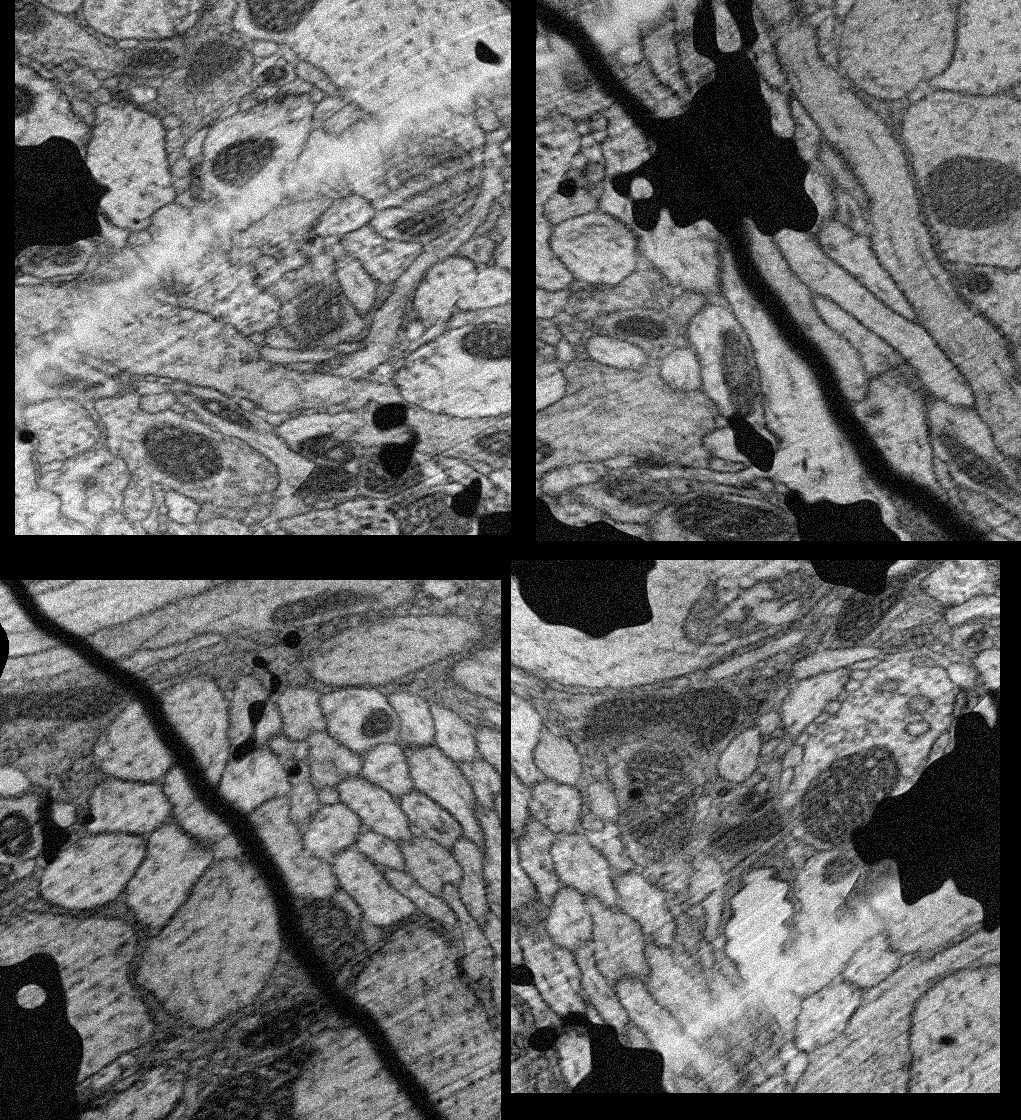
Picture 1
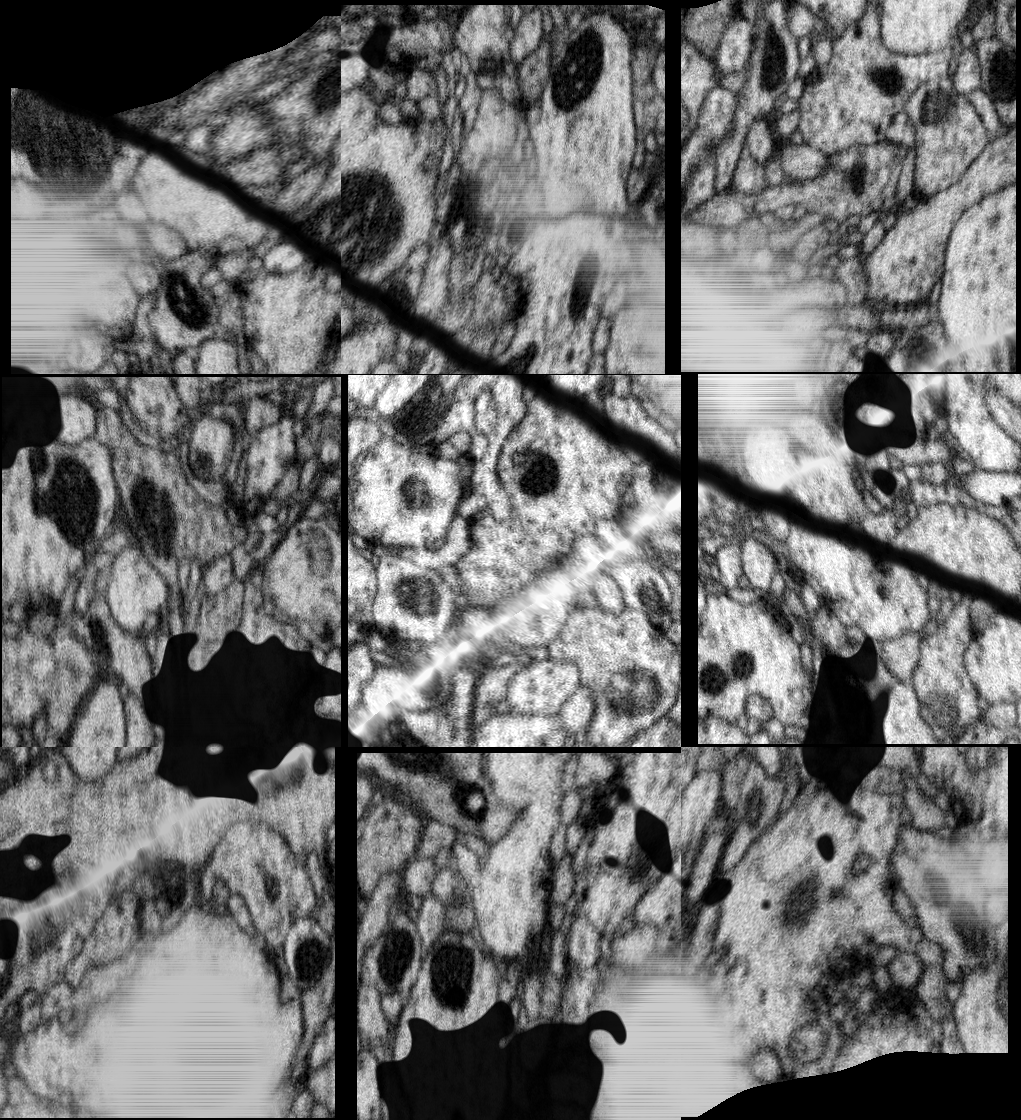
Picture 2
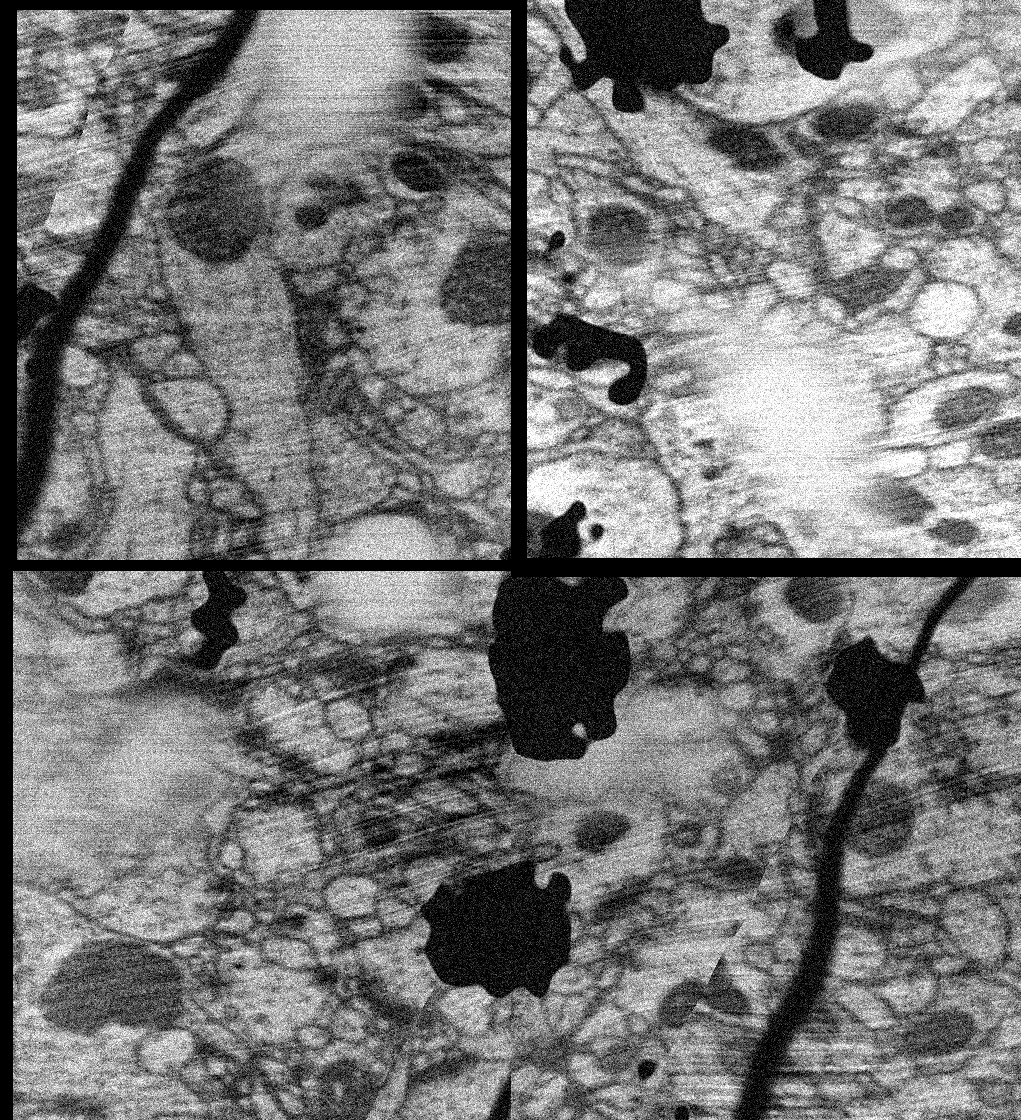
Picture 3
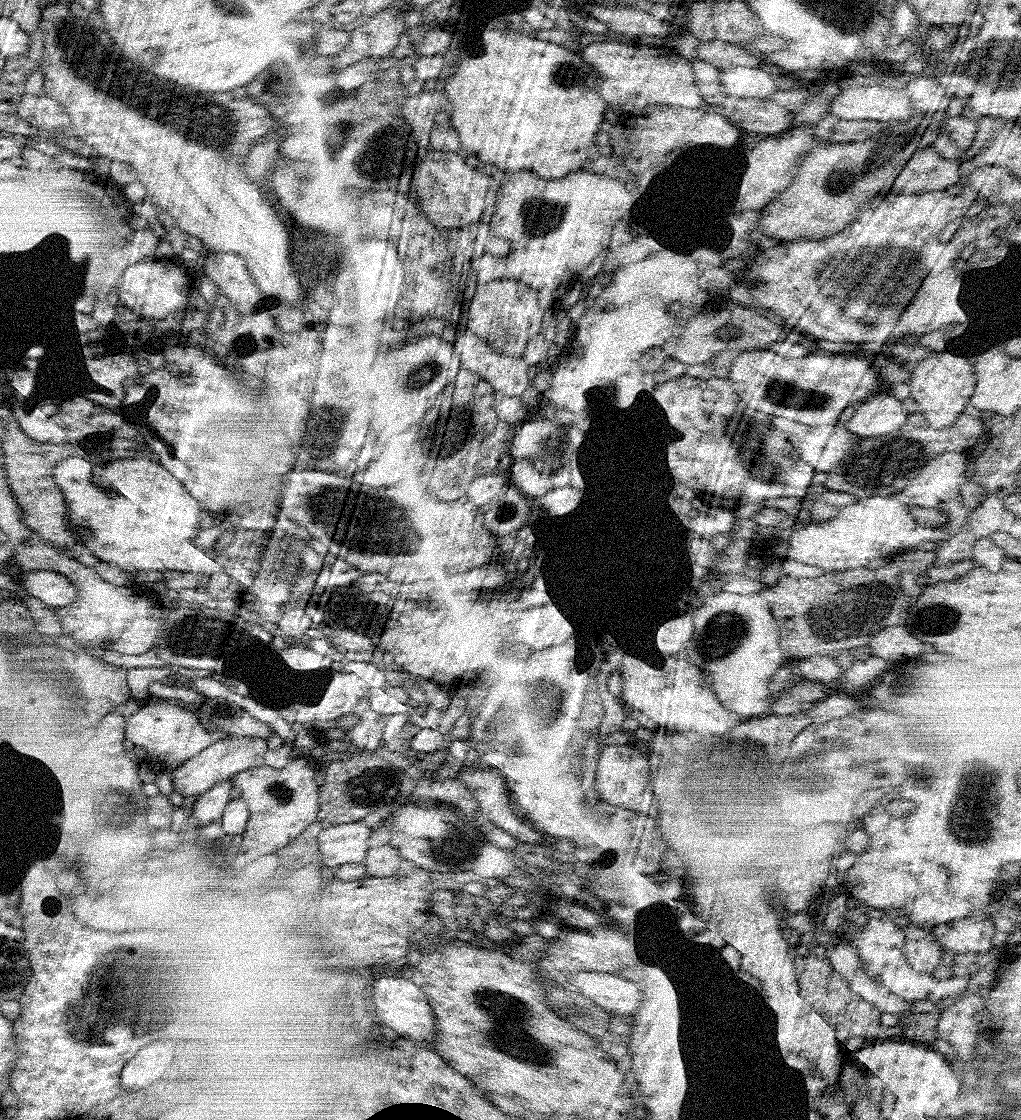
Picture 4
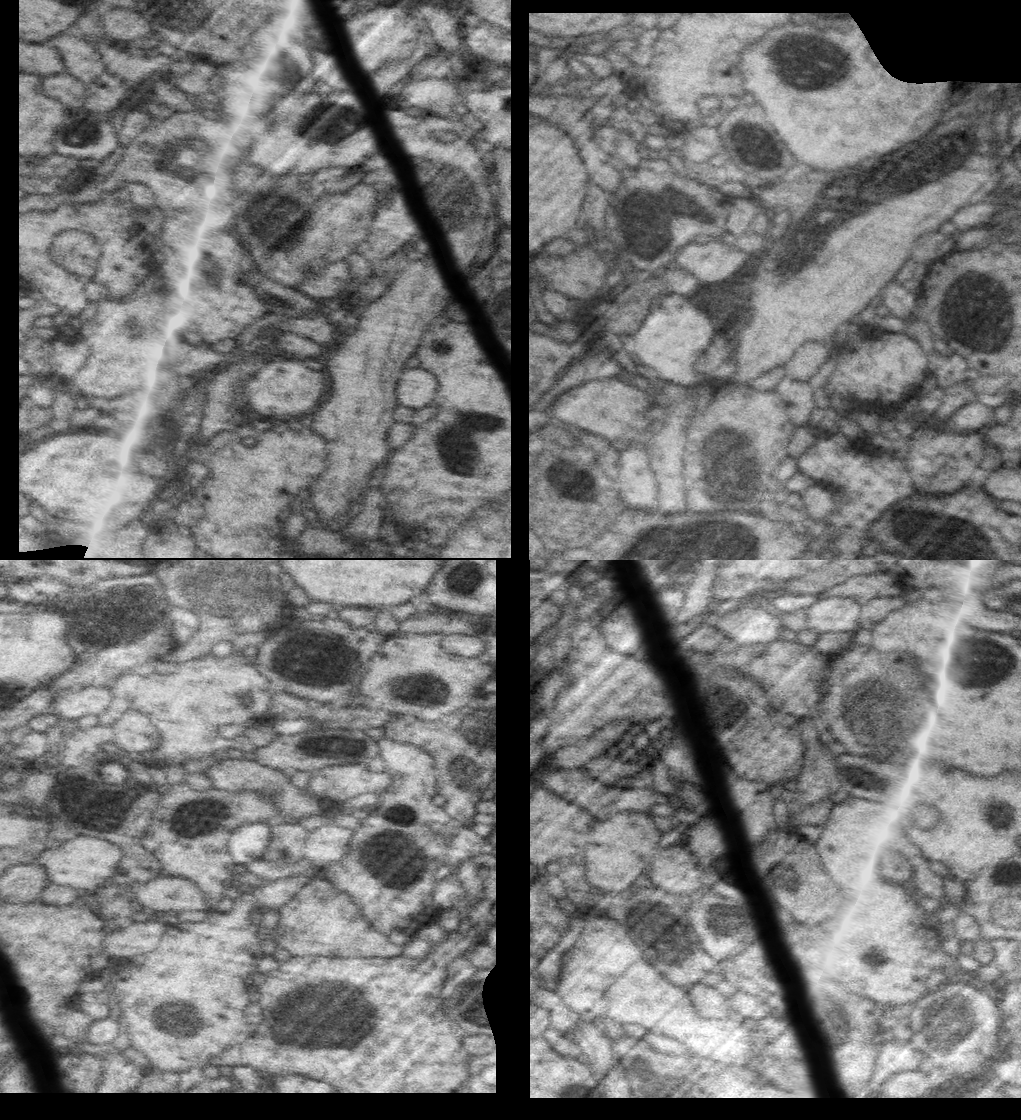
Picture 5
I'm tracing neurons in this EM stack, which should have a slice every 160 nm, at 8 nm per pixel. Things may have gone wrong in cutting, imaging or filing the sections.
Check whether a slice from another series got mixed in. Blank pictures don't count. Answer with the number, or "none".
1

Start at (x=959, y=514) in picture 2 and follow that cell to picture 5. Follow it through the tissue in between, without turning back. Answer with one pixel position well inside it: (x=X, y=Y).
(x=1012, y=705)

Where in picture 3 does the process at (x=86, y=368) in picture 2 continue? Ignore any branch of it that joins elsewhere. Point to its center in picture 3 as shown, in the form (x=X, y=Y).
(x=349, y=1026)

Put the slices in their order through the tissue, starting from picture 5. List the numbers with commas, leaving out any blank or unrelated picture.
5, 4, 3, 2

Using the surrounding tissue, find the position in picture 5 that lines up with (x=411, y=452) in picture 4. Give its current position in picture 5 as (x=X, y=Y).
(x=609, y=486)

